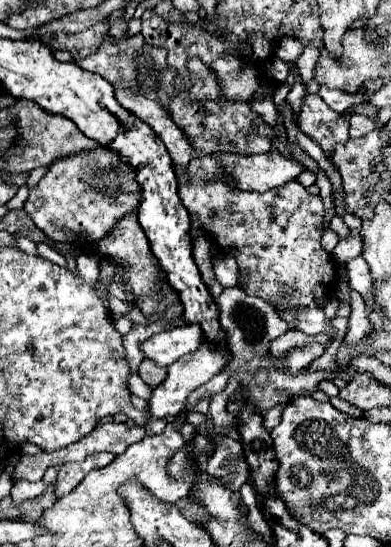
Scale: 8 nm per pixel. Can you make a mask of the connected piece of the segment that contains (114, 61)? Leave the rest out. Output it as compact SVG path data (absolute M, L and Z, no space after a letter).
M135 35L129 39L119 39L117 43L105 43L97 53L93 53L91 57L81 59L77 63L81 69L93 71L117 87L137 91L131 57L141 45L143 45L141 35Z

